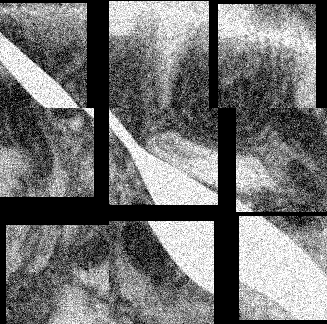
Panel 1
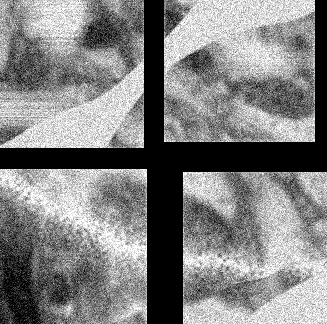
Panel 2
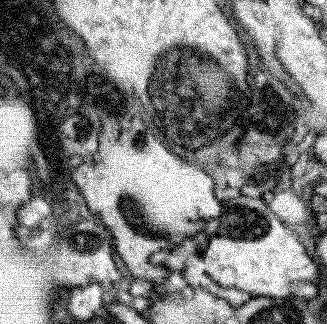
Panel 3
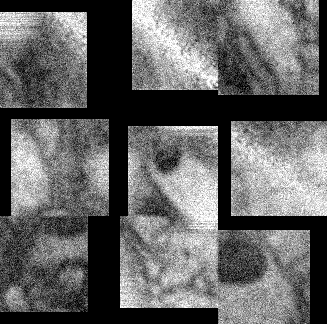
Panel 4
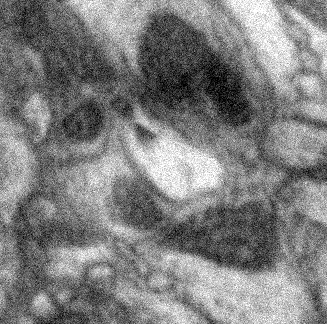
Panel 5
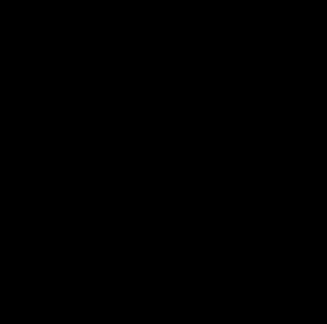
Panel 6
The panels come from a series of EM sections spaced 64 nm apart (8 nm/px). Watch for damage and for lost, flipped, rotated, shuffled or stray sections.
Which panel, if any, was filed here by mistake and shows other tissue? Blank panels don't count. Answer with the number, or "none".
none

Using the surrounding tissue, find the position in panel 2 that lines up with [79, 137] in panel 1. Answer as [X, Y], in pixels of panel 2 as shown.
[71, 322]

